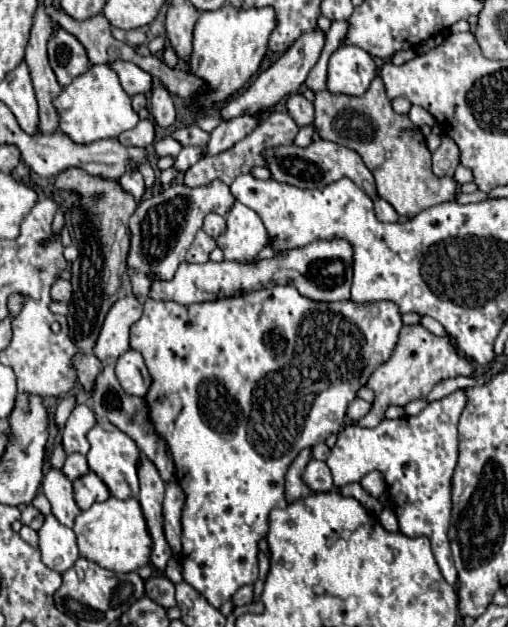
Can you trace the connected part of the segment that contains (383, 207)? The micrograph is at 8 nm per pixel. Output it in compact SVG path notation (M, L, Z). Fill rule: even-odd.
M377 196L373 202L375 214L380 221L398 222L398 212L386 200Z

